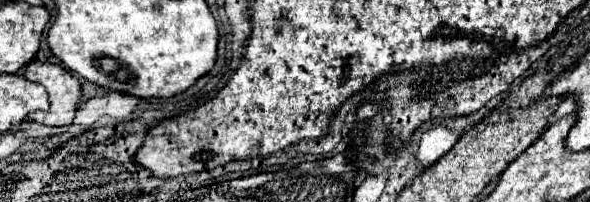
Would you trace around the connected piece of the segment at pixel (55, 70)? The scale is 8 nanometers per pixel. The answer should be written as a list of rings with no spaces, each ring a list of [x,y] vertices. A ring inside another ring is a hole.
[[[31,61],[29,65],[25,65],[23,75],[29,81],[41,83],[47,89],[51,101],[49,111],[29,113],[29,119],[45,125],[69,125],[75,117],[75,109],[81,99],[79,79],[71,75],[65,67],[49,61]]]

